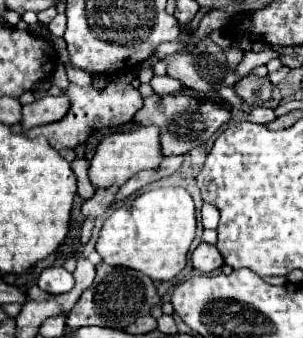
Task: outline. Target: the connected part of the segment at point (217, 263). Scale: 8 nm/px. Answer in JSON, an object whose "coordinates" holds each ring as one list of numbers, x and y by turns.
{"coordinates":[[201,243,193,255,193,267,201,273,211,273,211,271,217,271,221,265,223,265,223,257,219,253,219,249,215,245,209,245,209,243]]}

